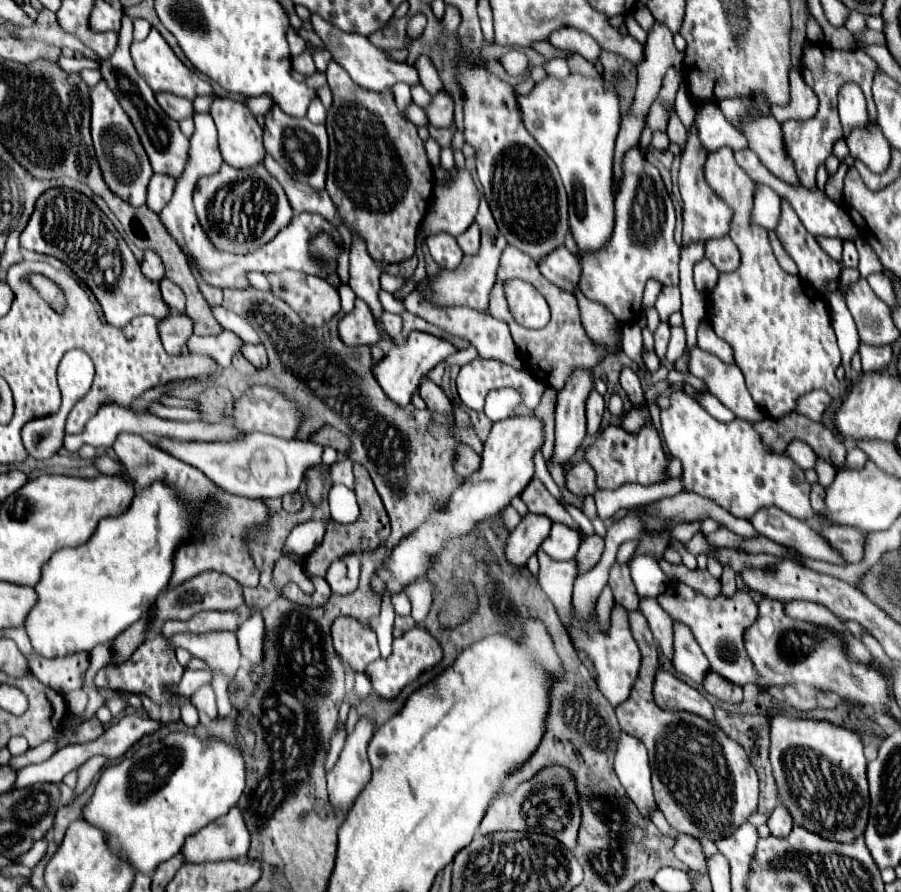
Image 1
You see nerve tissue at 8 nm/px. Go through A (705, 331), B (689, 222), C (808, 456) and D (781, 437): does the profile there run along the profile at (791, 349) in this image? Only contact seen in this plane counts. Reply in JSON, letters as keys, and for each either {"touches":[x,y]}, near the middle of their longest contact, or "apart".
{"A":{"touches":[723,339]},"B":{"touches":[717,194]},"C":"apart","D":{"touches":[779,416]}}

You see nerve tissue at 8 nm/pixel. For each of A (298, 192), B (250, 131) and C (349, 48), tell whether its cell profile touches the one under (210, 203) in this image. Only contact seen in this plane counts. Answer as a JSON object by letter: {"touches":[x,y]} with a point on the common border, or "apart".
{"A":{"touches":[290,203]},"B":{"touches":[233,166]},"C":"apart"}

